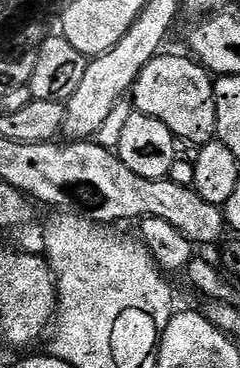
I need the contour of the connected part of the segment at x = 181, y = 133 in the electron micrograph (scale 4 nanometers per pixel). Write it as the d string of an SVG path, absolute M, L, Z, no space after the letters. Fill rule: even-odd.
M159 53L141 68L141 76L137 76L129 91L130 101L135 101L134 109L138 113L161 120L180 143L192 142L192 147L201 147L216 137L217 104L213 75L194 57L182 58L179 54L167 53Z

